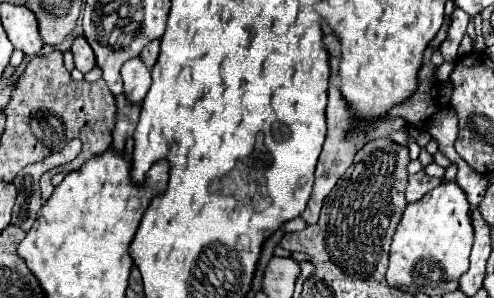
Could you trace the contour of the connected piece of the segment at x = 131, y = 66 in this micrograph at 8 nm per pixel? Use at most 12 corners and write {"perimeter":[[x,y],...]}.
{"perimeter":[[139,58],[121,68],[123,94],[141,104],[151,86],[151,74]]}

